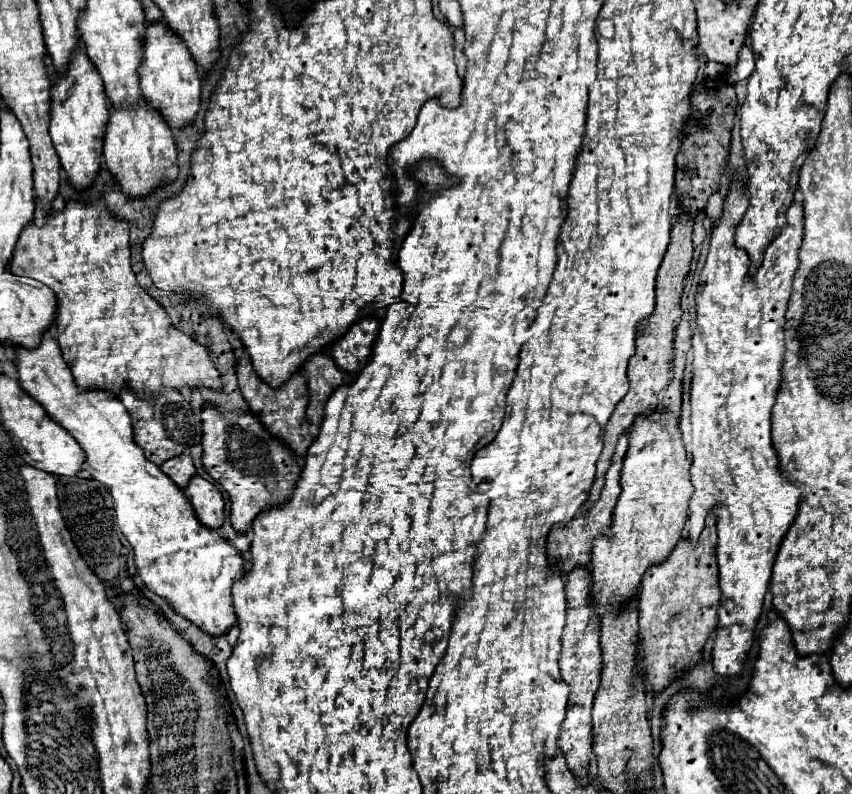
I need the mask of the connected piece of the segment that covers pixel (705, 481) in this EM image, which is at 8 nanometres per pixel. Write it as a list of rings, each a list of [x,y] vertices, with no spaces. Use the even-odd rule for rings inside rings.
[[[733,177],[729,193],[723,203],[723,213],[711,229],[711,243],[705,267],[699,275],[695,293],[697,327],[693,331],[693,381],[691,381],[691,483],[695,493],[689,503],[689,537],[697,541],[705,513],[715,511],[717,515],[717,561],[719,561],[719,587],[721,603],[717,614],[719,624],[713,645],[713,667],[719,675],[737,675],[743,669],[743,661],[753,643],[753,629],[761,615],[763,597],[771,579],[771,567],[783,535],[797,515],[797,503],[801,489],[793,487],[779,473],[777,453],[771,443],[771,407],[781,383],[781,357],[783,325],[787,301],[791,295],[793,275],[799,265],[799,249],[803,243],[803,205],[793,201],[787,211],[787,223],[779,235],[769,243],[763,255],[761,267],[755,271],[757,279],[749,275],[749,263],[745,249],[739,249],[733,241],[735,225],[741,221],[747,209],[747,191],[739,177]]]

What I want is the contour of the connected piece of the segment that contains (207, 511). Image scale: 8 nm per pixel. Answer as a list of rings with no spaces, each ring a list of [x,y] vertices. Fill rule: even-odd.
[[[195,475],[189,481],[189,485],[183,489],[183,493],[191,501],[197,519],[205,527],[211,527],[211,529],[221,527],[223,517],[225,517],[225,513],[223,513],[225,505],[223,505],[221,491],[213,483],[207,483],[203,477]]]

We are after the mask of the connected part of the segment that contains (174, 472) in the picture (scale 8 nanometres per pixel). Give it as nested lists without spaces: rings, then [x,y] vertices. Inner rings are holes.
[[[185,453],[177,455],[177,457],[171,457],[167,459],[163,465],[161,465],[161,471],[165,471],[173,483],[177,483],[181,489],[187,485],[189,477],[195,475],[195,465],[193,465],[193,459]]]

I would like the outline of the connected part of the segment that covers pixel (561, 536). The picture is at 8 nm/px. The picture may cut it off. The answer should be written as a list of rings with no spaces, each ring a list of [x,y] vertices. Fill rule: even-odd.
[[[623,433],[617,441],[617,449],[615,449],[615,455],[613,455],[613,461],[611,461],[611,467],[605,475],[605,487],[599,495],[599,499],[593,503],[593,507],[589,507],[587,511],[581,511],[577,517],[573,517],[567,525],[555,525],[549,533],[549,539],[547,539],[547,555],[551,561],[555,559],[561,559],[561,569],[565,573],[569,573],[571,569],[575,567],[581,567],[581,565],[589,565],[591,561],[591,543],[593,543],[593,537],[597,533],[609,533],[609,517],[613,513],[613,505],[617,503],[617,497],[621,495],[621,487],[619,487],[619,475],[621,475],[621,467],[623,467],[623,457],[625,457],[625,449],[627,449],[627,439],[629,439],[629,433]]]

